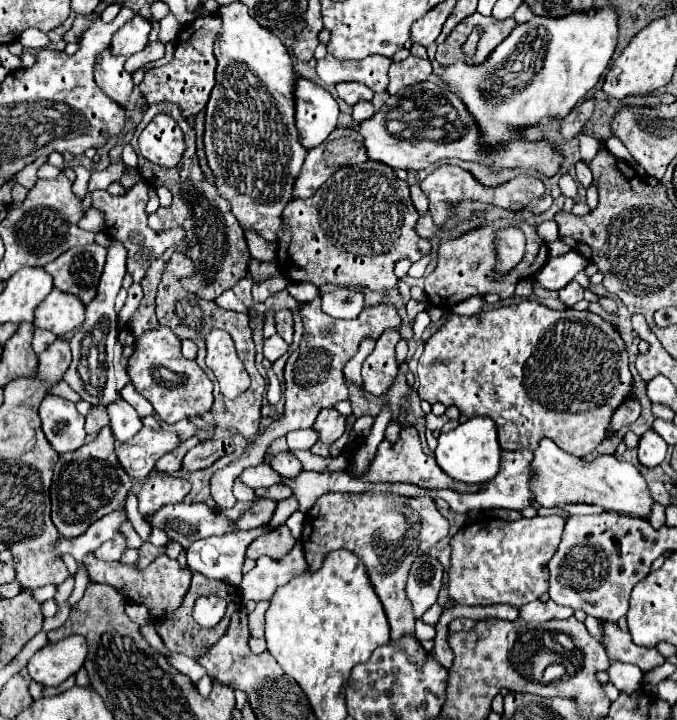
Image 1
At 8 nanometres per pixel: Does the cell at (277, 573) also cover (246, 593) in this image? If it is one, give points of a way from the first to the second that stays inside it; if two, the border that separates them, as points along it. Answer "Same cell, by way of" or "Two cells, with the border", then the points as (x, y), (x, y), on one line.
Same cell, by way of (264, 584)

